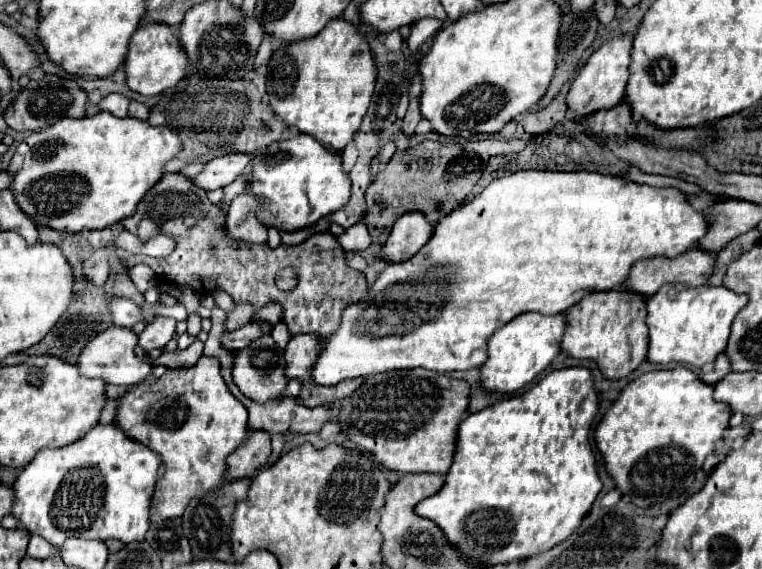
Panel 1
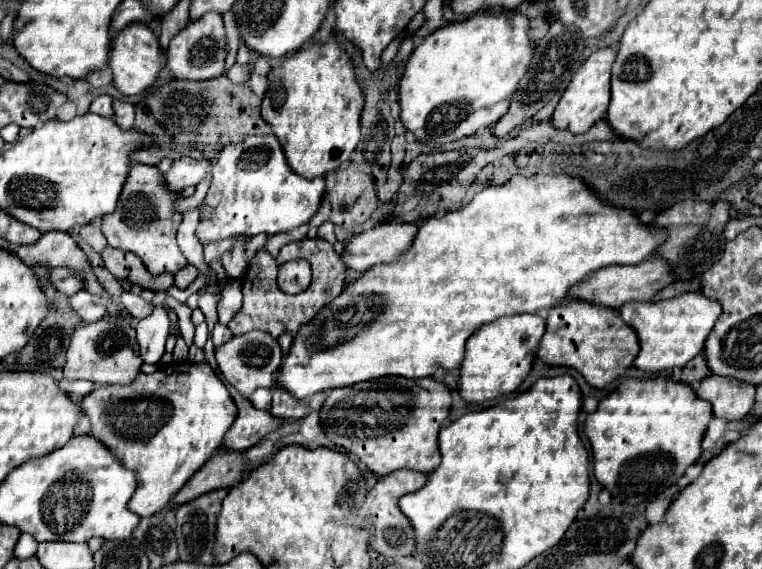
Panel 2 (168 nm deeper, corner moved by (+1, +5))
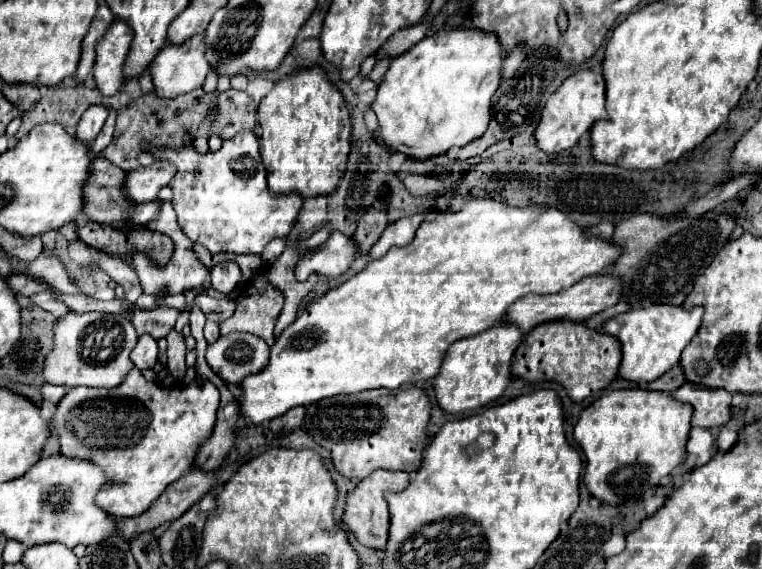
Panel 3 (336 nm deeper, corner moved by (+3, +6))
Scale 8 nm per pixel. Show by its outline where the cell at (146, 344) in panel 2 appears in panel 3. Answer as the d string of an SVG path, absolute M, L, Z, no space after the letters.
M143 334L143 336L139 336L137 346L135 346L133 352L131 352L131 360L133 360L133 364L135 364L139 370L143 370L143 368L153 368L155 362L157 362L157 354L159 354L159 350L157 350L157 340L155 340L153 336Z

